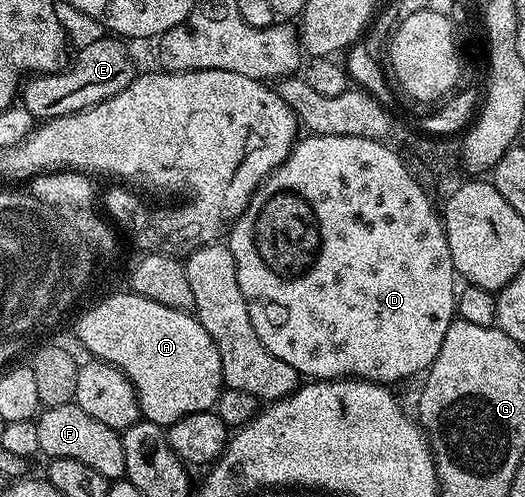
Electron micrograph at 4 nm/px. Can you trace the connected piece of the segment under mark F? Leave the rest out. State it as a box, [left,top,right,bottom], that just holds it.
[37,402,126,480]

